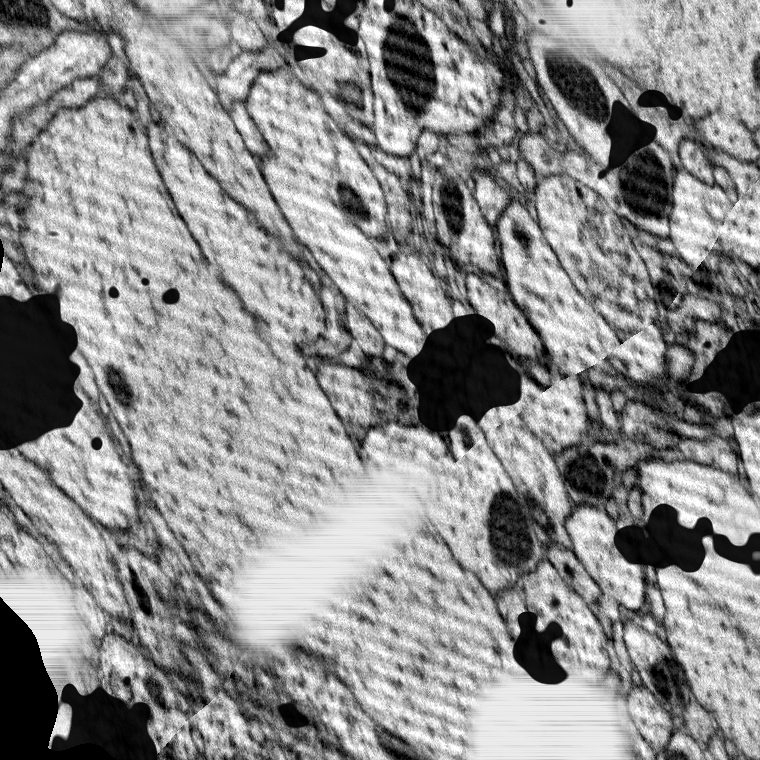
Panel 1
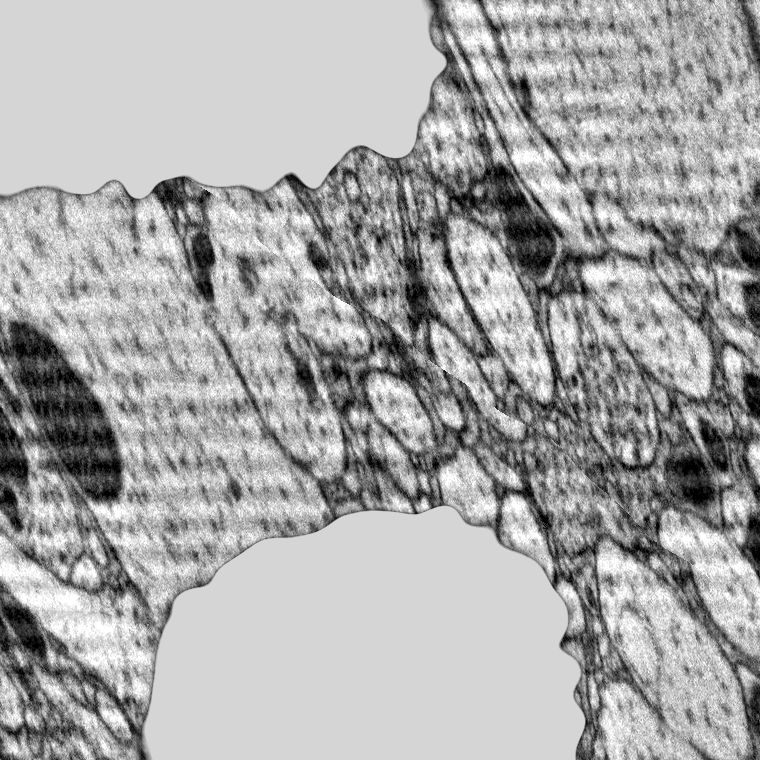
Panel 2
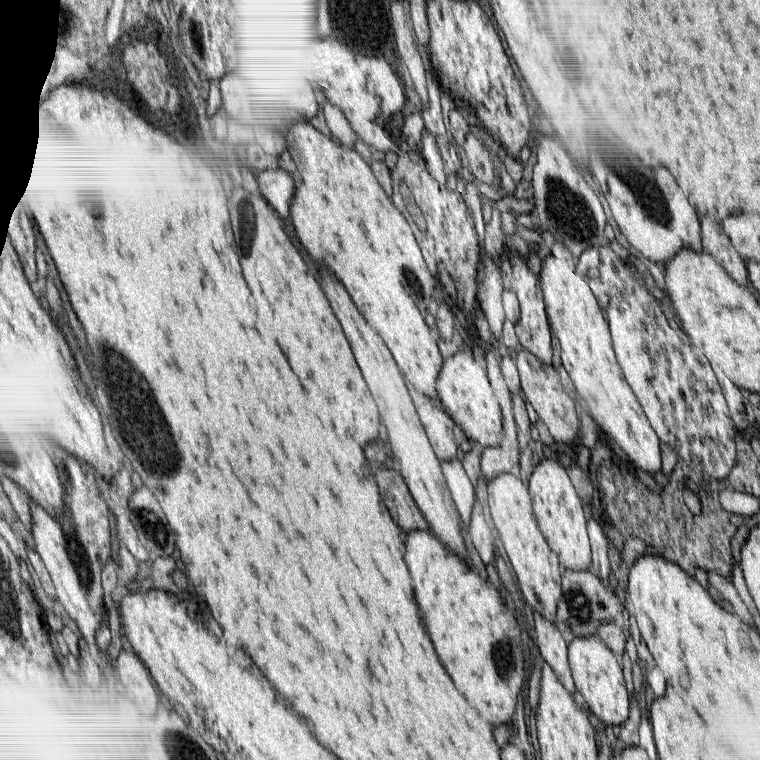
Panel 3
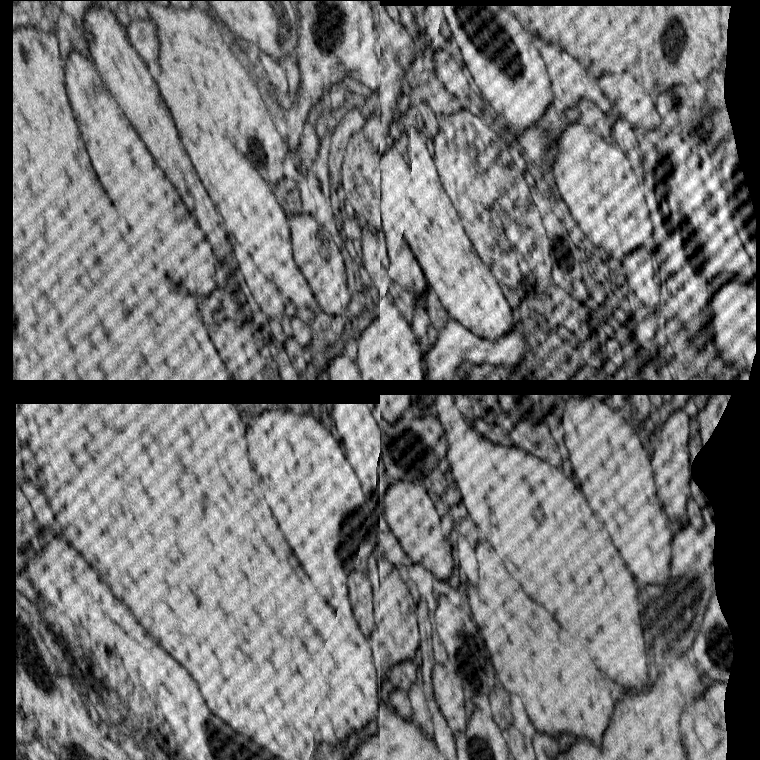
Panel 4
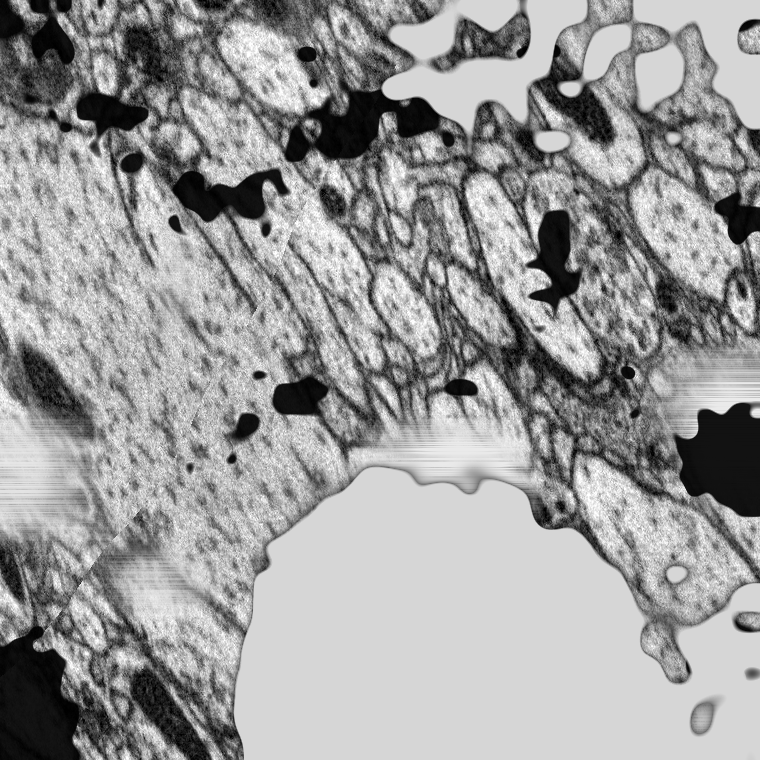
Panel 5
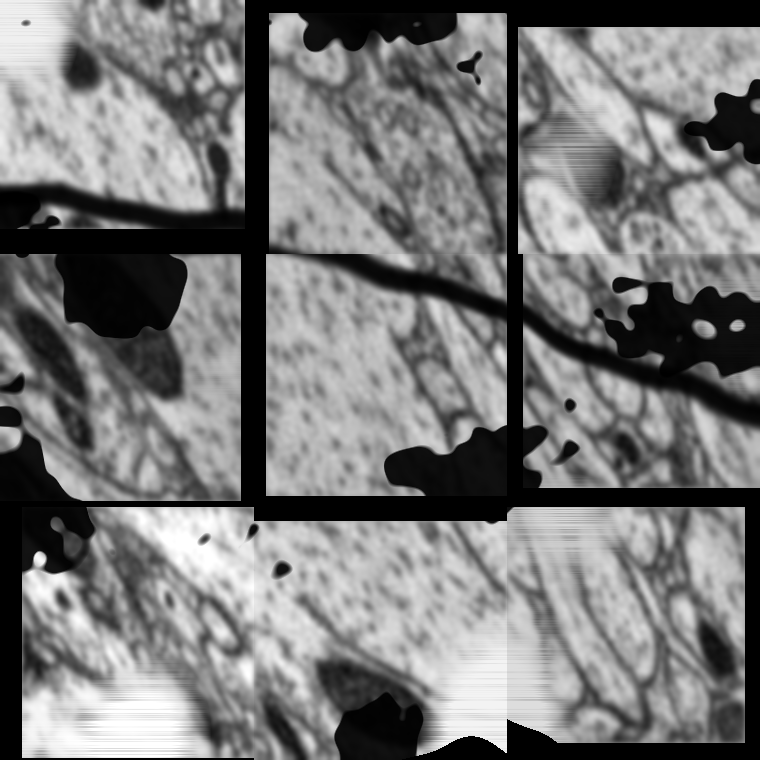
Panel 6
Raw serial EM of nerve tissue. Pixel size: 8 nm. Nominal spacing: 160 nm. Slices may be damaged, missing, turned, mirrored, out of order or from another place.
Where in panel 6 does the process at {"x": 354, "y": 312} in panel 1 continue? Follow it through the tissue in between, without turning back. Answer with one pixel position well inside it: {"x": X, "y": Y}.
{"x": 479, "y": 320}

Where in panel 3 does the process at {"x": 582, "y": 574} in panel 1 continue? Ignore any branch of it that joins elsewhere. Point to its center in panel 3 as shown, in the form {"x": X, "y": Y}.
{"x": 552, "y": 648}

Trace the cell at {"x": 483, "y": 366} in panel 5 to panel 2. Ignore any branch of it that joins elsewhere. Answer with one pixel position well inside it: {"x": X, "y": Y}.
{"x": 523, "y": 546}

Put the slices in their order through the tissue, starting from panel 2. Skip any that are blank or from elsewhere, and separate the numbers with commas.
2, 6, 3, 5, 4, 1

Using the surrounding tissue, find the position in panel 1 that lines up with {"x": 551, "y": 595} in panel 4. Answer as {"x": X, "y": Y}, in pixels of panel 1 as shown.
{"x": 744, "y": 621}

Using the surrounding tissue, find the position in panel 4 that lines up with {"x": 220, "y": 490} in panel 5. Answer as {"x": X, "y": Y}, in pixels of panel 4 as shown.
{"x": 121, "y": 464}

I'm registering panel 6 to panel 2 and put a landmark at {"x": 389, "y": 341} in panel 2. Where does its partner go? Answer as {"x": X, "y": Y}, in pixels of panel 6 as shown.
{"x": 443, "y": 262}

